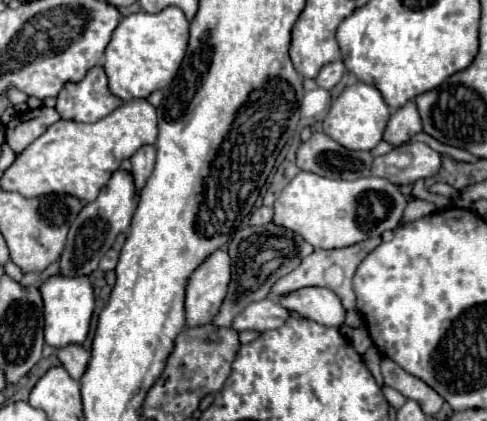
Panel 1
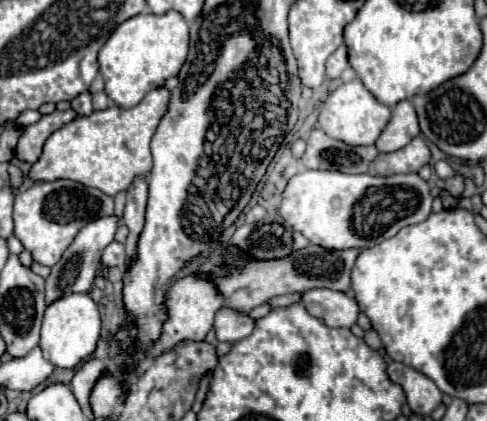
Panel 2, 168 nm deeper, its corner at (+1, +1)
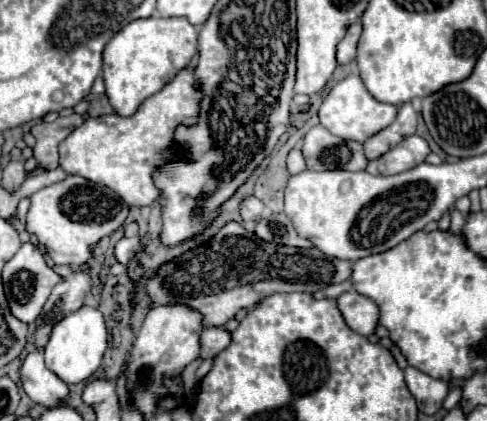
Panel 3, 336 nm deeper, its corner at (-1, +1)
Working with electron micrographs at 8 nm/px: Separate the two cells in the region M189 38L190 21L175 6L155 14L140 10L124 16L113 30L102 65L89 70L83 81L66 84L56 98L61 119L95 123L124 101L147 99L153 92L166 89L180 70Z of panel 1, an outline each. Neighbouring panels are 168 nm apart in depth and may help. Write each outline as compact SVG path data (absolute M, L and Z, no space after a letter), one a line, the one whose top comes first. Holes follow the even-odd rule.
M175 6L155 14L140 10L124 16L113 30L102 63L110 92L128 101L147 99L153 92L169 87L183 63L189 38L190 21Z
M102 65L89 70L83 81L66 84L56 99L61 119L83 123L98 122L124 103L110 92Z

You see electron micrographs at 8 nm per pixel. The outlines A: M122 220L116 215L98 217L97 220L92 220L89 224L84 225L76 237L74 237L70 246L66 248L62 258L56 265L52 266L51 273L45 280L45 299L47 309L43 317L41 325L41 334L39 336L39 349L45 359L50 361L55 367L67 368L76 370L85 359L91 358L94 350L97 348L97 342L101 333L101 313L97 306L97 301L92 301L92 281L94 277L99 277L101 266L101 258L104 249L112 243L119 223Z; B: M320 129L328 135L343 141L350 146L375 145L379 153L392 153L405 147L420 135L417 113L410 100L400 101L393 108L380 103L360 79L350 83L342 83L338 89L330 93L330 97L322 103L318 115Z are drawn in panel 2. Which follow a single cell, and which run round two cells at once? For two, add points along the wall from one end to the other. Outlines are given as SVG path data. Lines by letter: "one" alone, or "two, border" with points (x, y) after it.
A: two, border (90, 293), (70, 292), (61, 295), (47, 304)
B: two, border (391, 108), (390, 118), (375, 140), (375, 144)

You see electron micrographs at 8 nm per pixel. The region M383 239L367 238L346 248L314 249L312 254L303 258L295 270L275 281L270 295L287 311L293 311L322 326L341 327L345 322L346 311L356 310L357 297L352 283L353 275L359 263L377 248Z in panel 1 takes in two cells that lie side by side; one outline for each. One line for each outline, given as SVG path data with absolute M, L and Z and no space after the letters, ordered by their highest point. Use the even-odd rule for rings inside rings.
M382 237L367 238L367 240L363 240L363 242L359 242L353 246L346 246L346 248L314 249L312 254L303 258L303 261L299 266L295 267L295 270L275 281L275 284L273 284L271 288L270 295L273 298L279 298L306 287L329 287L330 290L333 290L333 292L339 296L341 303L343 303L345 307L345 311L356 310L357 297L355 296L352 283L353 275L359 263L367 257L369 252L377 248L383 239Z
M306 287L275 298L287 311L328 327L341 327L345 322L345 307L329 287Z

